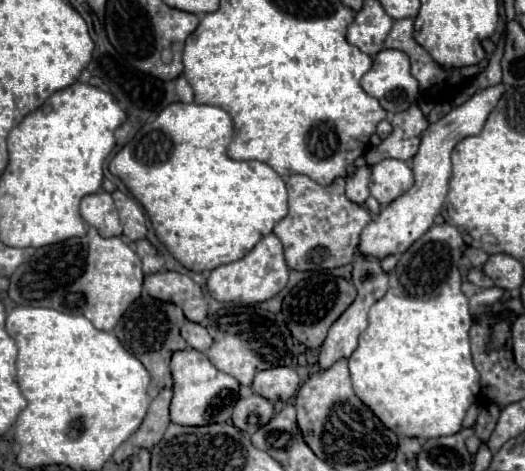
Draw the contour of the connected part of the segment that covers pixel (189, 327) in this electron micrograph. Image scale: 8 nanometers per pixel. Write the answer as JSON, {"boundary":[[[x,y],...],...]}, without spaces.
{"boundary":[[[186,322],[182,326],[182,338],[188,342],[190,348],[200,350],[200,352],[206,352],[212,346],[212,338],[206,332],[206,328],[196,322]]]}

